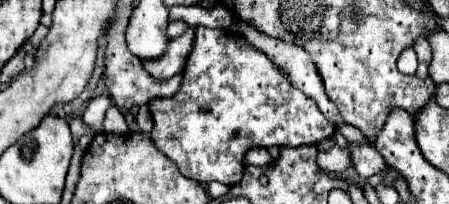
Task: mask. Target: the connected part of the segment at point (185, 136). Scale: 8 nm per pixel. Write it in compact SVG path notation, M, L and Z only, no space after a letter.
M197 25L195 45L185 63L183 85L173 97L155 97L149 101L155 123L151 139L157 149L175 161L185 177L197 183L219 181L231 187L243 177L243 159L251 147L317 145L333 137L337 127L325 119L317 103L307 95L287 95L279 97L283 101L277 101L277 97L265 99L265 95L257 95L249 99L233 93L237 85L227 67L227 51L247 51L245 39L235 33Z

